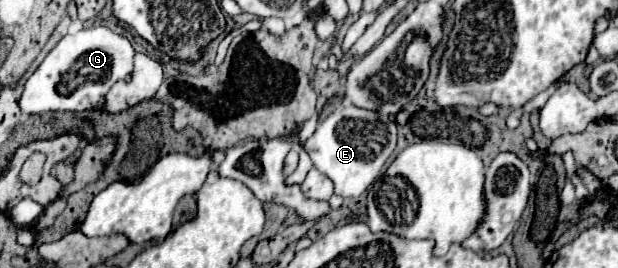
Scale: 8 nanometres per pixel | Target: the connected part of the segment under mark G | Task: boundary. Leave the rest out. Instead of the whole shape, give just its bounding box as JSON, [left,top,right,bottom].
[19,26,135,114]

